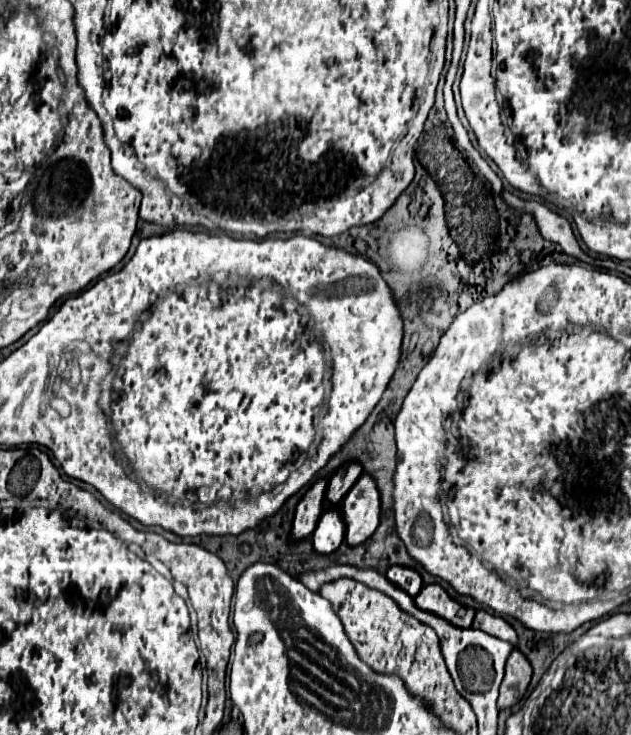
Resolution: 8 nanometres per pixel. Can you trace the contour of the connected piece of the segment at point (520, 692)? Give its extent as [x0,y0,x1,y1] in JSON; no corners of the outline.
[499,651,531,709]

